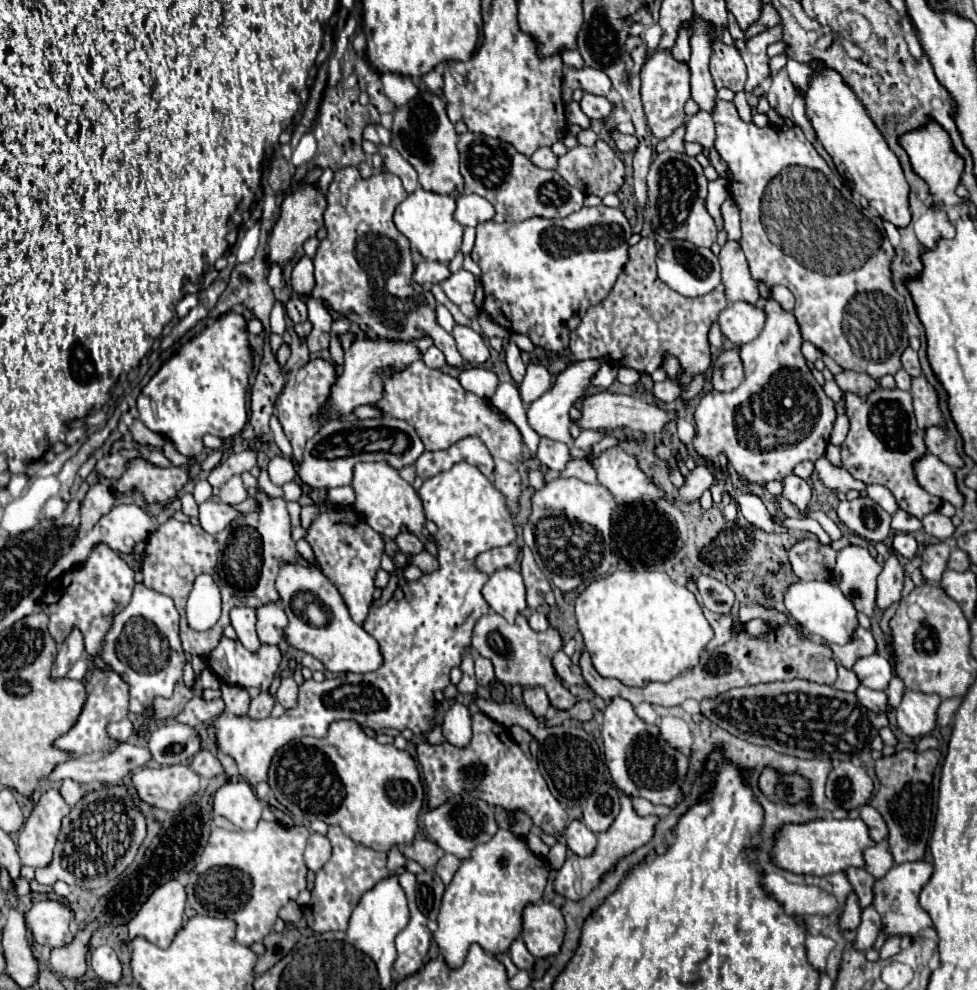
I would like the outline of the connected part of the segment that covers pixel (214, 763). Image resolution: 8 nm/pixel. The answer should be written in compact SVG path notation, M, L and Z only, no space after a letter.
M201 750L197 752L197 756L193 758L193 764L191 768L203 776L203 778L213 778L217 774L223 774L223 766L219 762L219 758L215 754L211 754L209 750Z

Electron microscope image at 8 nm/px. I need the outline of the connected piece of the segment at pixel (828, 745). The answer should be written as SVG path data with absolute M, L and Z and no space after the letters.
M809 680L733 688L721 696L701 700L699 706L703 716L733 736L795 758L829 756L831 760L855 760L871 746L879 730L887 726L887 716L867 710L853 692L835 690L833 686L813 684Z

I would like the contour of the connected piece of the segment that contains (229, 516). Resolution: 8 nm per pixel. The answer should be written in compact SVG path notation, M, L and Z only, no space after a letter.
M207 500L199 506L199 522L201 522L201 528L209 534L215 534L215 532L221 532L223 528L227 528L235 518L239 516L239 512L229 506L229 504L223 504L223 502L213 502L213 500Z

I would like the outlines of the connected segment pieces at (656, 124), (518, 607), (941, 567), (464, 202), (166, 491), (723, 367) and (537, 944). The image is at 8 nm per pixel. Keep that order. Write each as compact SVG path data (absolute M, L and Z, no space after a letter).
M657 50L653 52L653 56L645 58L645 64L641 68L641 102L643 102L647 124L657 140L671 136L685 122L683 106L689 98L691 98L691 92L689 92L689 66L687 64L673 60L671 52L667 50Z
M513 568L493 572L483 586L483 596L491 610L501 614L507 622L513 622L515 616L527 608L523 578Z
M939 542L939 544L931 544L923 550L921 554L921 574L927 582L939 582L941 574L947 568L947 560L949 560L949 546L947 542Z
M469 194L469 196L459 196L457 198L455 220L459 224L463 224L463 226L477 226L479 222L491 220L493 216L495 216L495 208L483 196Z
M145 458L131 460L127 472L117 480L115 490L127 492L137 488L147 502L165 502L177 496L183 486L191 480L187 466L155 468Z
M739 348L723 350L713 362L711 384L719 392L731 392L743 382L743 362L739 358Z
M551 902L529 904L523 912L521 938L529 952L537 958L555 956L563 944L565 920L557 906Z

